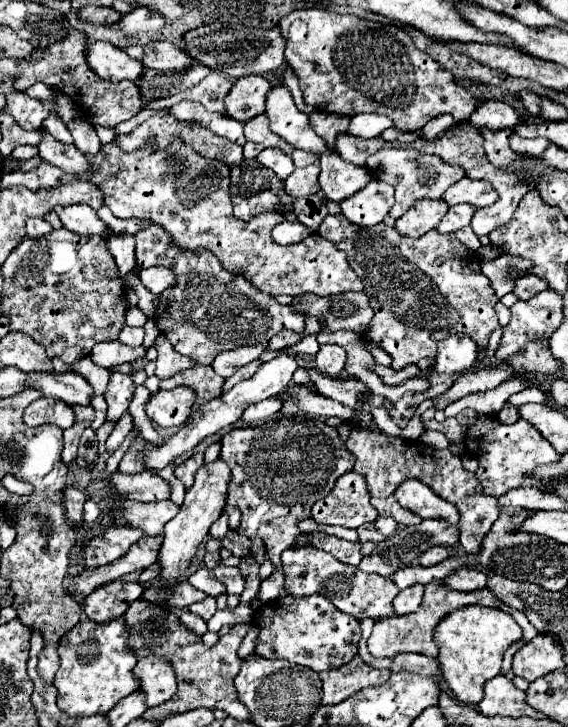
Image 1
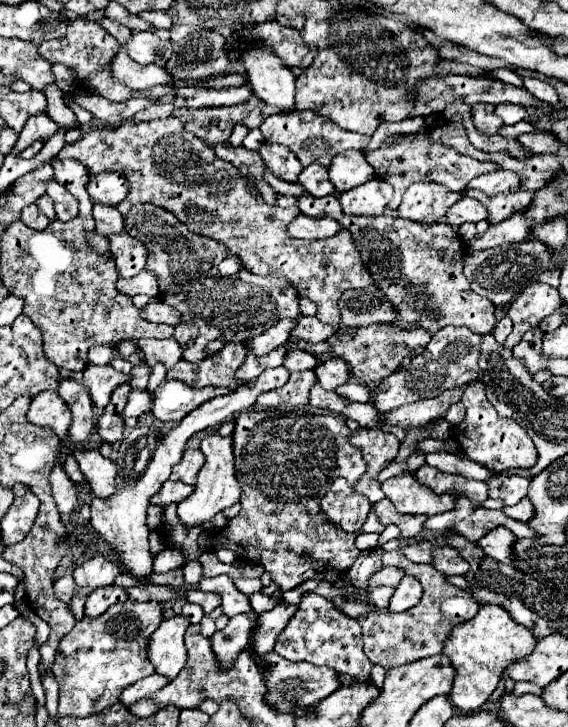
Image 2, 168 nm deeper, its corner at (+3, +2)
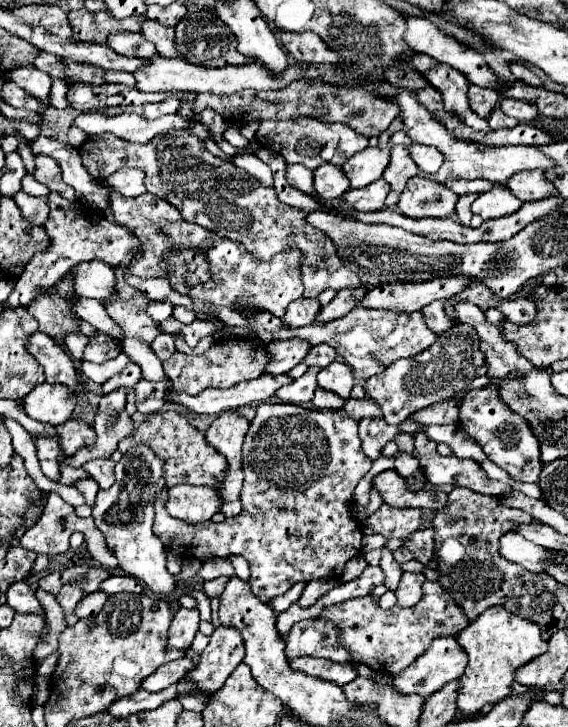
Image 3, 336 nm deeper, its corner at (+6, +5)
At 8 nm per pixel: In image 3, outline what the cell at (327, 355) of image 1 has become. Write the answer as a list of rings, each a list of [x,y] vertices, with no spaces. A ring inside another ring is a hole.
[[[333,362],[329,366],[325,366],[319,376],[317,376],[317,382],[323,390],[329,390],[329,392],[335,392],[339,394],[341,398],[349,398],[351,394],[351,388],[355,386],[355,376],[353,376],[353,370],[343,364],[343,362]]]

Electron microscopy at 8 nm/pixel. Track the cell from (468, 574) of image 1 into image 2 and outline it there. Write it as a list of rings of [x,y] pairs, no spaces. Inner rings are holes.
[[[434,547],[434,561],[432,561],[432,565],[440,573],[444,573],[446,577],[466,575],[468,573],[468,563],[452,547]]]

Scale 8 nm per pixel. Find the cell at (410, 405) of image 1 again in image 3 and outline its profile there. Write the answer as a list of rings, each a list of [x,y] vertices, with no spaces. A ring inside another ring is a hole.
[[[455,324],[451,330],[443,332],[437,342],[411,358],[401,358],[393,362],[385,372],[371,376],[365,382],[367,396],[379,404],[387,424],[401,424],[413,412],[437,404],[441,400],[453,400],[457,392],[465,390],[477,376],[485,376],[485,354],[479,348],[477,332],[469,324]]]

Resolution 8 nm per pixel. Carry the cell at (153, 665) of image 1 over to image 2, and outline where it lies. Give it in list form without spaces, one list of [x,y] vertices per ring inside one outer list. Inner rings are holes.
[[[176,615],[174,619],[162,621],[156,633],[148,639],[148,661],[154,665],[158,675],[176,679],[180,669],[186,665],[186,649],[184,649],[184,631],[188,627],[188,619]]]

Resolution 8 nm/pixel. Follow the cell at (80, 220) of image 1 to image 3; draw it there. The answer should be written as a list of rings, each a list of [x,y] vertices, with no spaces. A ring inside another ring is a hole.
[[[37,154],[35,156],[35,174],[33,176],[41,184],[45,184],[51,192],[59,192],[67,200],[75,200],[73,188],[69,188],[69,184],[63,182],[61,168],[59,168],[59,164],[53,158],[49,158],[45,154]]]

